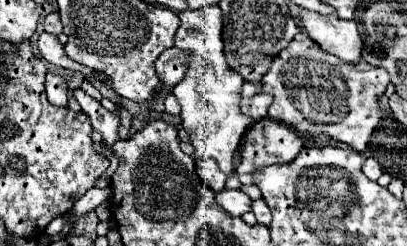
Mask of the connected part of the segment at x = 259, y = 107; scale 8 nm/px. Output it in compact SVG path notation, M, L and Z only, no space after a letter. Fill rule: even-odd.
M258 92L250 100L242 100L240 110L242 110L242 114L250 116L252 120L262 120L262 118L266 118L266 112L268 112L270 104L272 104L272 94Z

